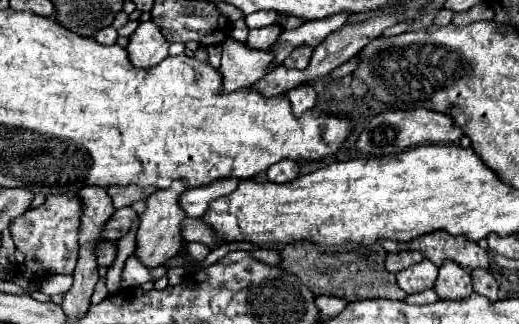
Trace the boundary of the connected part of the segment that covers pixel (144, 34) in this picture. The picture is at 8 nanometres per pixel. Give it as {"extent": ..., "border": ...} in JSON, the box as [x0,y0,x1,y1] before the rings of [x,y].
{"extent":[128,22,168,68],"border":[[[140,22],[130,36],[128,58],[136,68],[150,68],[168,56],[168,40],[154,22]]]}

